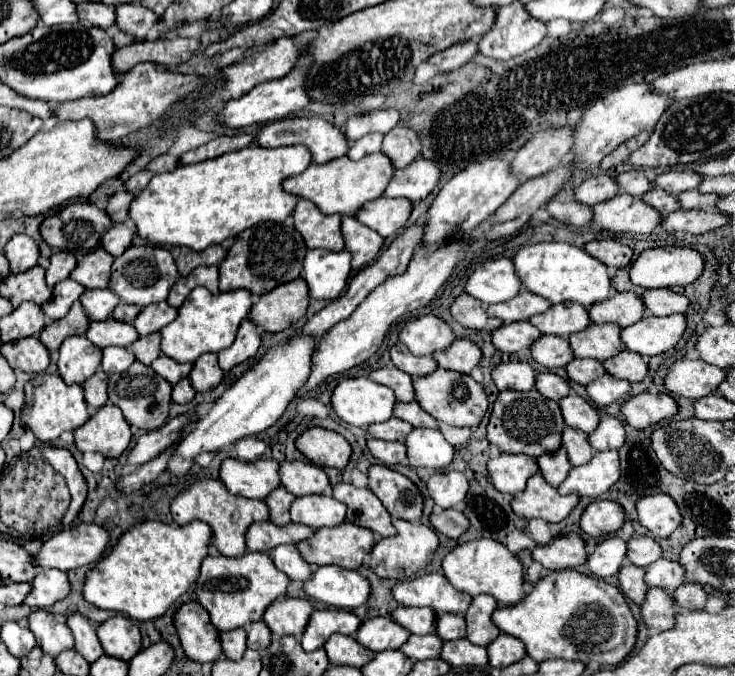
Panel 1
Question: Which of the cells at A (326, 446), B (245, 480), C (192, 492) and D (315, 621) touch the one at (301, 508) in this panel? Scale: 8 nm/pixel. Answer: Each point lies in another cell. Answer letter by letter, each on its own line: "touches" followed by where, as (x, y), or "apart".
A: apart
B: apart
C: apart
D: apart

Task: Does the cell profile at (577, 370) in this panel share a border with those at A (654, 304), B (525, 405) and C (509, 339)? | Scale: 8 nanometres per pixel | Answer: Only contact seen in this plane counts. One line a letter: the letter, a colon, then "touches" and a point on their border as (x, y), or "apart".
A: apart
B: apart
C: apart

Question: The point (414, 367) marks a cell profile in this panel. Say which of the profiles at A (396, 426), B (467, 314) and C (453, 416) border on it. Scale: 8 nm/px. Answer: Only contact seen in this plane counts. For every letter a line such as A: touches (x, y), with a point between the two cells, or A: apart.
A: apart
B: apart
C: touches (426, 374)

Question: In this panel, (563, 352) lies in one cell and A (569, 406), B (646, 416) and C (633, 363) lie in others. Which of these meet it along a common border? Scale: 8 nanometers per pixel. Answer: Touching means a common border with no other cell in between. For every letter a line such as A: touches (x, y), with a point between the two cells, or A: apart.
A: apart
B: apart
C: apart

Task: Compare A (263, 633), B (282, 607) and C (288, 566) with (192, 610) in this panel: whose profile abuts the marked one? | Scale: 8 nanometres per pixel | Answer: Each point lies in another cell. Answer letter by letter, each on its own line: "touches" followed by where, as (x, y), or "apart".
A: apart
B: apart
C: apart

